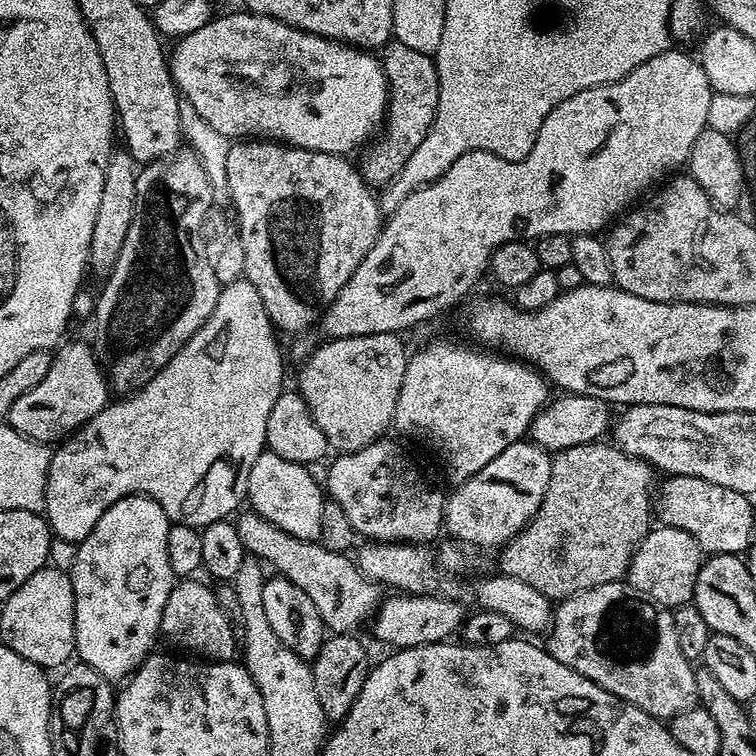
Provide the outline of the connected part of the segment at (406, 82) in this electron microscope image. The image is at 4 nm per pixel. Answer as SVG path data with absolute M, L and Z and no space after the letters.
M392 42L383 49L382 63L384 77L388 80L388 106L382 131L371 141L372 149L364 160L364 168L362 166L363 177L372 186L386 186L395 178L398 170L406 166L410 154L414 154L422 138L426 138L438 110L438 74L432 56Z

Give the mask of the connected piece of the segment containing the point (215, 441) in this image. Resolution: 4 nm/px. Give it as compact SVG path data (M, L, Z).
M247 278L239 279L232 280L229 284L227 281L221 287L218 302L210 318L206 318L206 322L197 330L194 338L190 338L190 342L183 344L178 354L174 354L174 358L170 358L170 362L166 362L166 366L161 368L158 374L154 374L154 378L150 378L146 386L142 386L137 392L117 399L120 400L117 404L115 402L105 404L101 412L94 414L94 418L90 418L81 428L76 429L53 451L52 461L48 467L48 485L44 491L42 512L43 515L48 515L48 524L56 531L55 535L59 539L73 542L86 539L90 530L98 526L98 518L102 518L102 514L106 514L106 510L110 510L114 502L127 496L148 496L162 506L162 510L168 515L172 524L185 524L201 530L207 524L229 519L241 507L239 504L245 503L250 482L250 470L254 470L254 462L258 462L258 458L266 450L264 442L266 421L270 418L270 410L274 407L274 402L278 402L280 393L285 391L286 384L284 384L284 352L280 349L279 338L281 337L278 335L278 329L268 316L262 298L258 298L258 290L254 290L254 286Z

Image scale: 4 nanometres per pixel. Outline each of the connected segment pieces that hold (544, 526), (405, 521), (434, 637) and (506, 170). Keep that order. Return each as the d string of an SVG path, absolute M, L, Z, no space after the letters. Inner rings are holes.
M604 443L570 446L552 456L549 485L538 510L531 522L503 545L498 554L499 571L503 575L526 582L553 602L606 582L624 580L638 546L654 524L654 469L651 463L626 454L611 443Z
M388 439L376 440L357 452L337 455L328 468L327 495L342 506L357 537L365 536L363 539L368 542L427 545L445 527L445 493L431 488L407 450Z
M392 594L377 608L370 629L384 644L389 644L389 649L399 650L426 646L447 641L457 635L458 629L466 619L466 611L456 600L447 600L444 596L433 594Z
M669 50L650 58L650 62L642 62L642 66L630 70L630 74L626 74L621 80L616 80L612 84L594 86L590 90L582 90L578 94L574 94L574 98L566 98L566 102L558 102L558 106L554 106L554 110L550 110L550 114L546 114L546 122L542 122L542 130L538 130L534 150L530 150L530 154L524 160L503 160L489 152L462 154L462 158L458 158L458 162L454 162L450 166L450 170L446 170L446 174L442 174L442 178L438 178L433 184L428 184L424 188L414 190L414 194L410 194L410 198L406 198L406 202L402 202L402 206L395 208L387 217L386 223L381 227L380 237L376 239L374 246L370 246L370 250L366 254L366 258L362 258L358 270L354 270L354 274L350 274L350 282L346 282L346 286L342 286L338 298L334 298L334 302L324 309L322 325L324 324L325 333L323 335L337 340L366 334L403 333L403 328L412 328L415 324L422 323L423 320L432 320L439 312L454 307L479 282L480 275L483 272L485 275L489 271L492 256L496 253L498 246L508 244L519 236L523 237L525 241L535 242L542 236L571 238L599 233L601 231L599 228L607 229L629 205L639 201L649 189L659 185L669 174L675 173L687 165L694 142L698 142L698 134L702 134L702 130L708 127L710 102L713 95L710 82L706 78L706 70L702 70L699 59L695 55L687 56L684 52Z

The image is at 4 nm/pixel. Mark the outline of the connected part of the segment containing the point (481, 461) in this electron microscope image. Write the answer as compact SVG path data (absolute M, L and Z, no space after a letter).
M436 340L417 352L413 351L408 358L398 406L392 419L395 431L413 436L416 440L425 440L449 464L448 472L456 482L469 480L482 470L482 466L486 466L486 462L498 458L506 446L525 439L533 418L550 399L548 381L531 364L468 344L459 344L456 340Z

